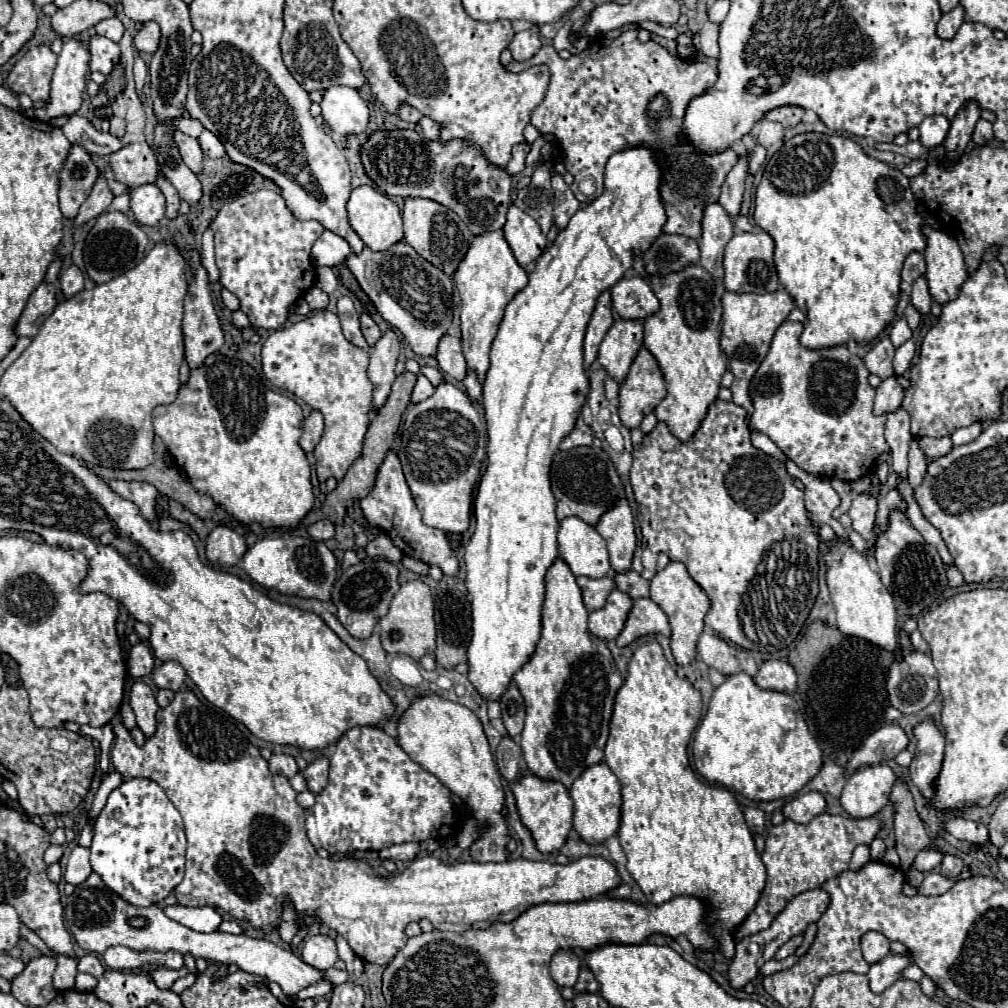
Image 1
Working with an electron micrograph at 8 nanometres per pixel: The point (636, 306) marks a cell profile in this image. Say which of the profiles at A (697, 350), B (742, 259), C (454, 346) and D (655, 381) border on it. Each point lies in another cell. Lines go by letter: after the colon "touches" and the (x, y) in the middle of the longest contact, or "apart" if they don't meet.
A: touches (656, 297)
B: apart
C: apart
D: apart

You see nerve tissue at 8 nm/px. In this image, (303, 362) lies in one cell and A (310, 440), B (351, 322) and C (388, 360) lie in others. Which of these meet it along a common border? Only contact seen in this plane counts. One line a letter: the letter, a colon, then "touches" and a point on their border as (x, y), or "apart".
A: touches (323, 427)
B: touches (346, 337)
C: touches (371, 382)

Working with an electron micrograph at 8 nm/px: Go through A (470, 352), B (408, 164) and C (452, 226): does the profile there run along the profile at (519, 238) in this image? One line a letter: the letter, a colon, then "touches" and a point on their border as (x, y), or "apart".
A: touches (512, 251)
B: touches (505, 216)
C: apart

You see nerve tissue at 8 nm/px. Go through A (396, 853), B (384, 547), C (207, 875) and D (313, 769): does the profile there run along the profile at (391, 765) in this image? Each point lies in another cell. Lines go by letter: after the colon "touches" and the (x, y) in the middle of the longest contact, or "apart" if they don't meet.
A: touches (398, 844)
B: apart
C: touches (306, 832)
D: touches (328, 777)

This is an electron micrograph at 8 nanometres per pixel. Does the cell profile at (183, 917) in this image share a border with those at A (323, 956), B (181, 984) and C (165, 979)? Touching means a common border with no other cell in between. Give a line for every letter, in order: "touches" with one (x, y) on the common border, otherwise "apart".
A: apart
B: apart
C: apart

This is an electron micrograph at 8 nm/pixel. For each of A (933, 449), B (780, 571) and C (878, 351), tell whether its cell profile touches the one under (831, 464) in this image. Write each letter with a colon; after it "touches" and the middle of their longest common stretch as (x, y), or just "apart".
A: apart
B: touches (748, 424)
C: touches (865, 366)

